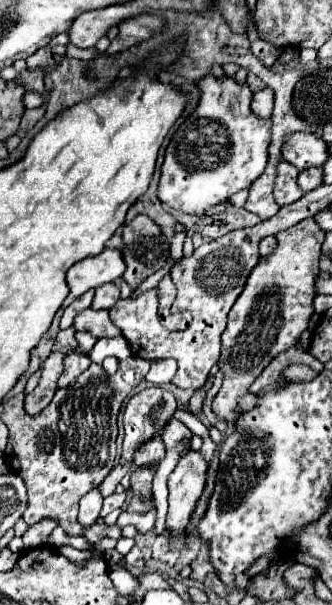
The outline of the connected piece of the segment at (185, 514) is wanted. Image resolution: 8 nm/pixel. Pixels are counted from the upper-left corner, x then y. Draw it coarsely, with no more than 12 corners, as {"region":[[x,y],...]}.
{"region":[[189,450],[169,474],[167,530],[181,534],[205,486],[207,462]]}

